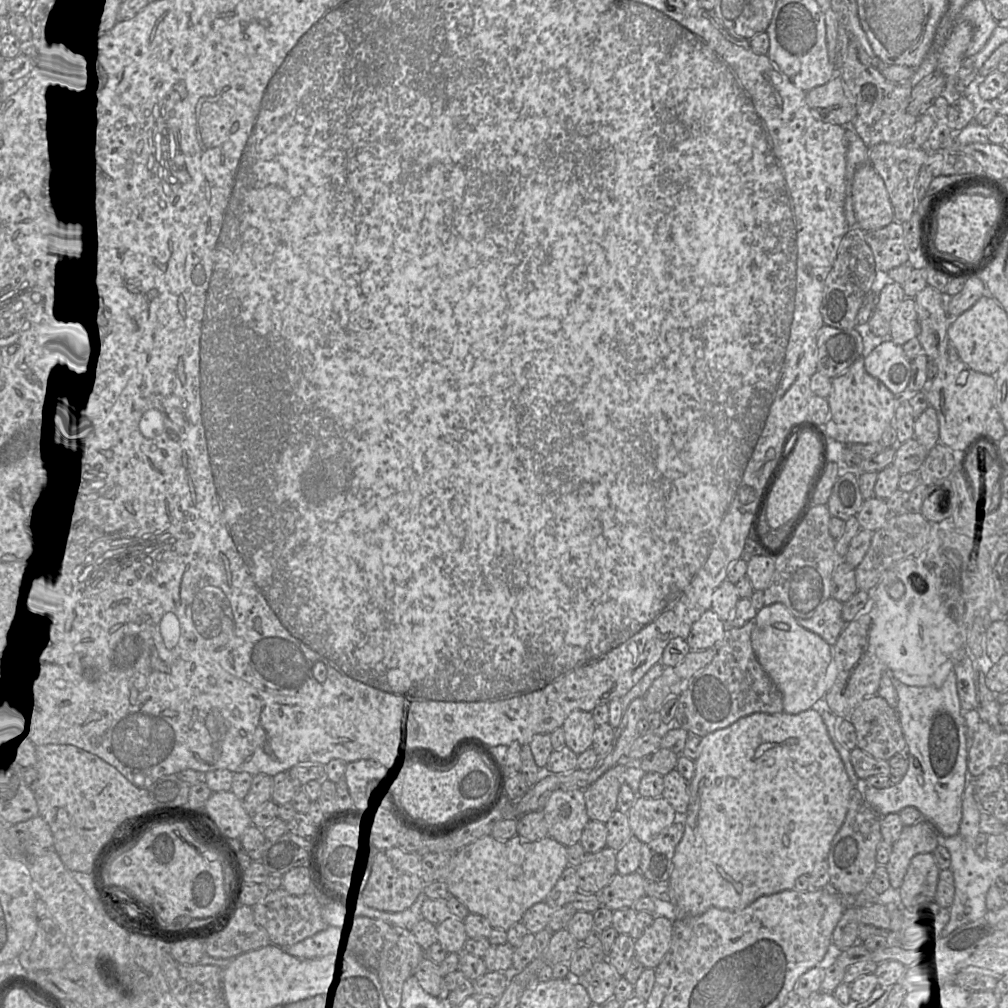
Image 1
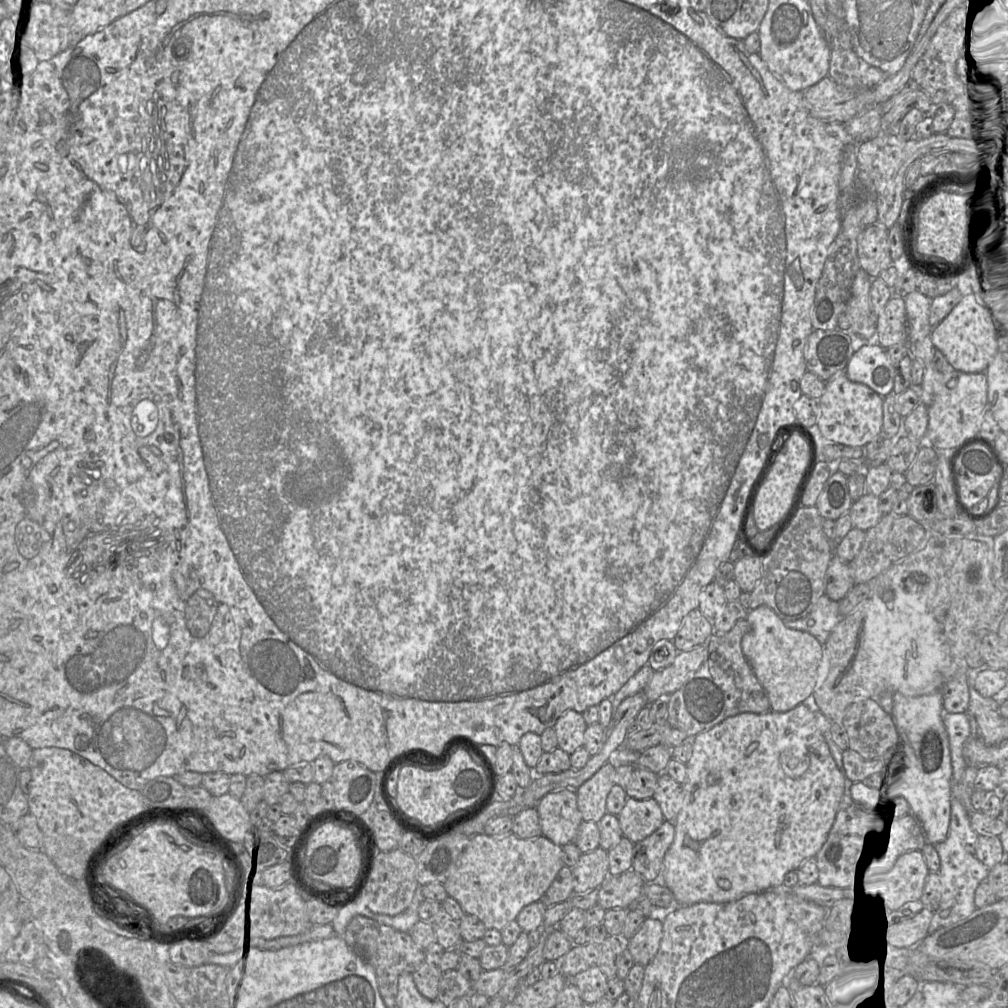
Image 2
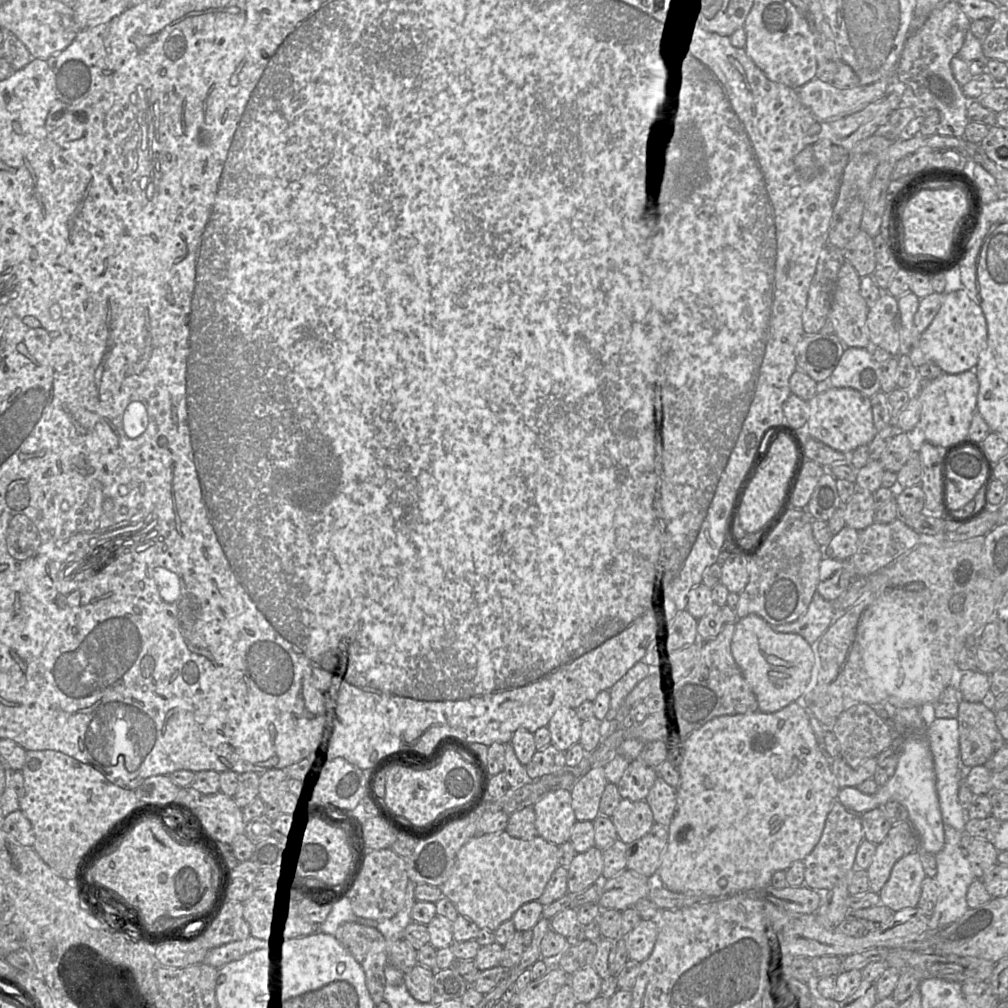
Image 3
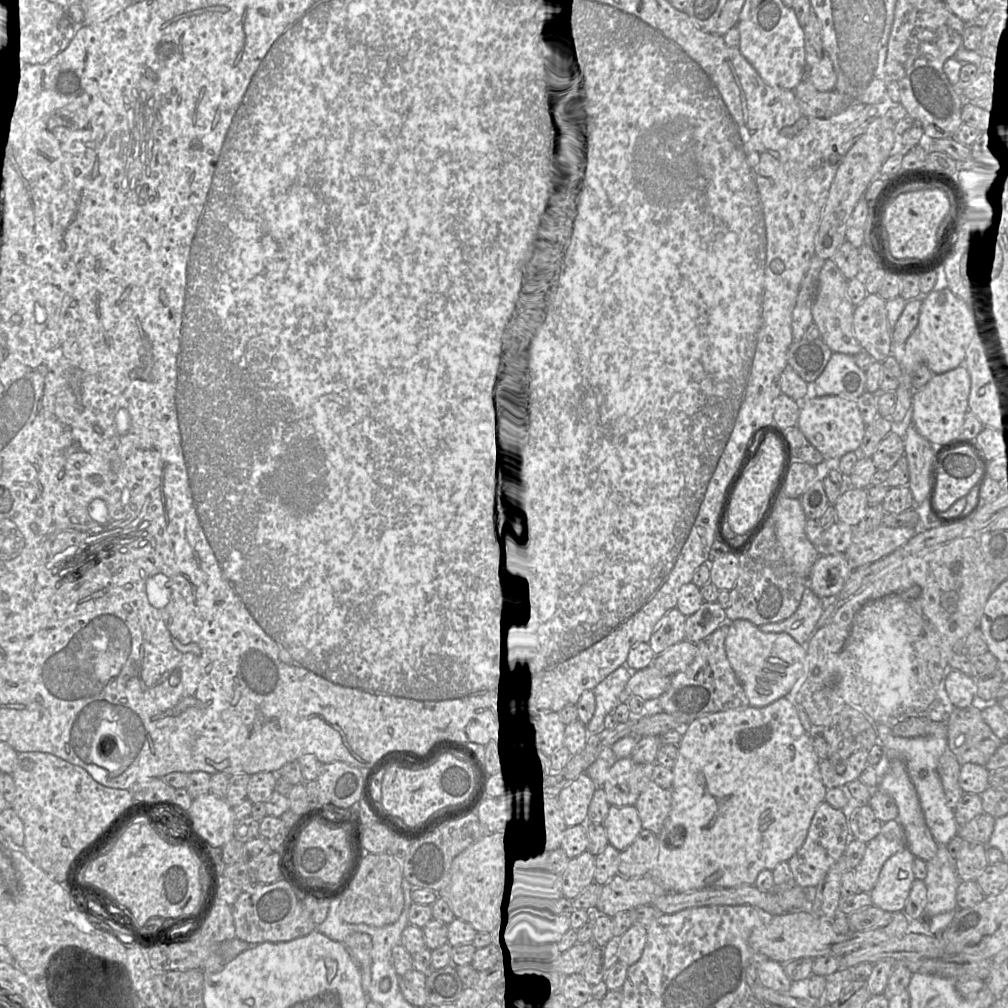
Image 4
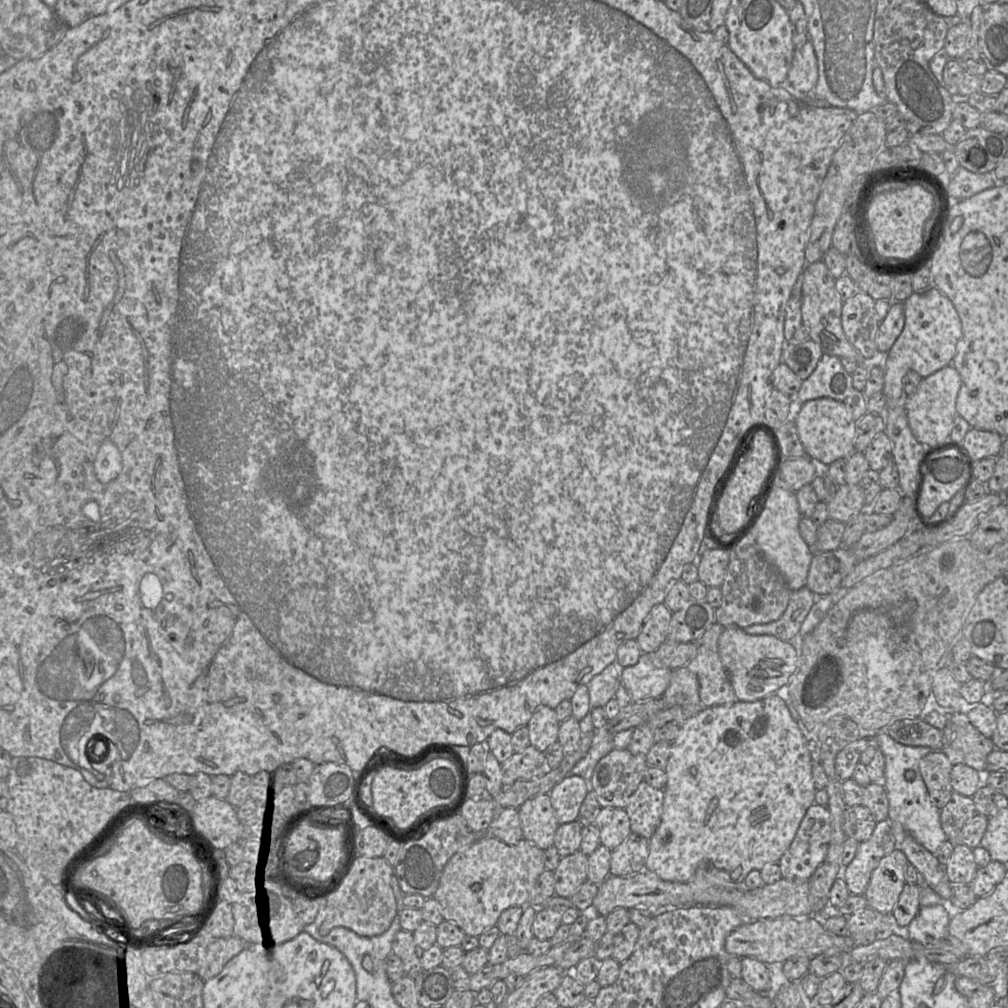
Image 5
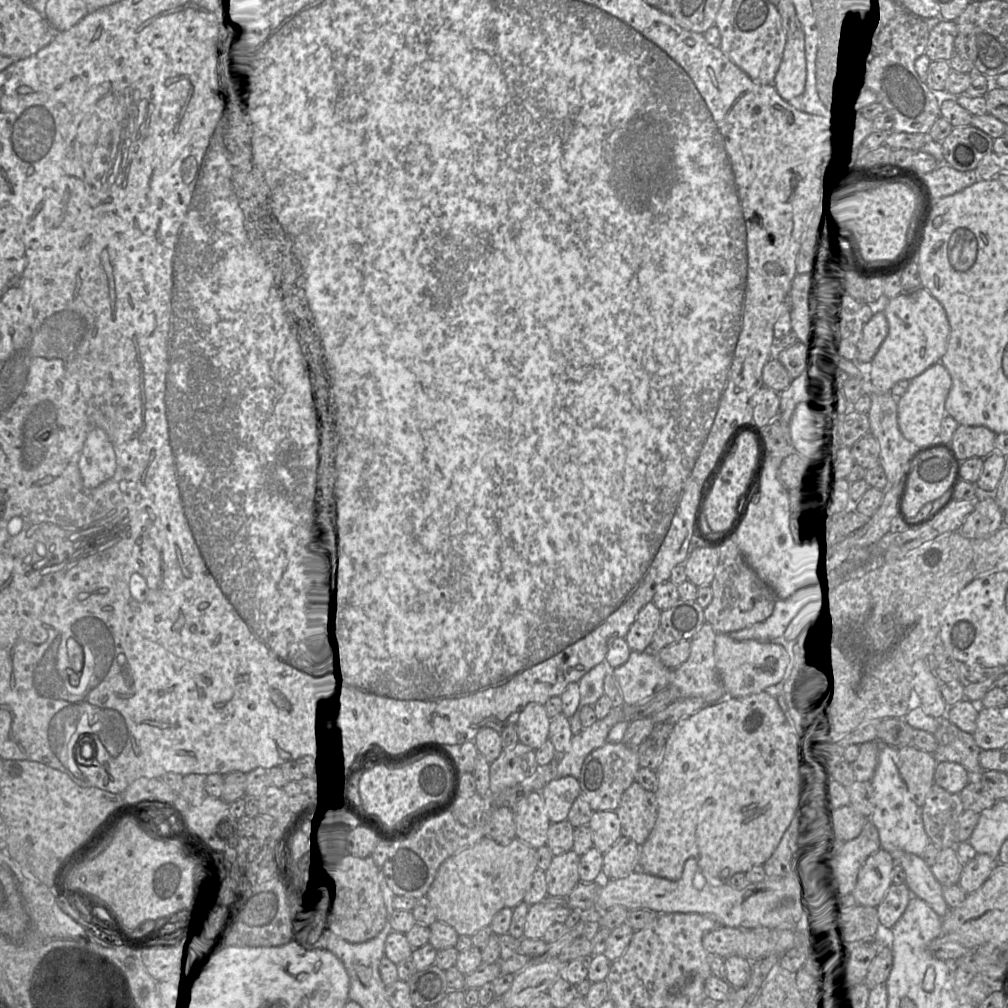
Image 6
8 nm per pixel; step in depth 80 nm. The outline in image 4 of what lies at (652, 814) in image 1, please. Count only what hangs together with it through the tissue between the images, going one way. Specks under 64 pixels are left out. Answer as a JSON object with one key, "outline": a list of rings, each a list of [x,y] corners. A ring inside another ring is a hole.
{"outline":[[[611,805],[602,824],[606,829],[609,844],[619,851],[631,845],[643,829],[635,805]]]}

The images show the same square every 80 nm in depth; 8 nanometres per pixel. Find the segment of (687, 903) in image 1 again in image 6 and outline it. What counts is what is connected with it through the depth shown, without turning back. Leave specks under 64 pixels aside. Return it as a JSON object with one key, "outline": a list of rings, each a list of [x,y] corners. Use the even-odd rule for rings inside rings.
{"outline":[[[768,691],[743,698],[726,696],[721,701],[706,705],[695,714],[675,724],[670,737],[666,740],[663,761],[656,770],[658,787],[655,794],[658,815],[652,832],[641,845],[639,870],[660,878],[678,880],[682,876],[685,862],[690,858],[694,858],[709,875],[720,879],[728,879],[736,873],[745,873],[754,866],[763,866],[776,850],[784,833],[795,819],[797,811],[804,803],[804,785],[802,783],[802,763],[799,747],[800,743],[778,701]]]}

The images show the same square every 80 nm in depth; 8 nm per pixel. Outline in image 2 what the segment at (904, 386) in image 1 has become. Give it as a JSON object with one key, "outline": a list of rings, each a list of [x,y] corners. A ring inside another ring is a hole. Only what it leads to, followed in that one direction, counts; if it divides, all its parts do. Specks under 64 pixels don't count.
{"outline":[[[864,345],[850,358],[845,373],[849,380],[864,384],[879,395],[886,397],[893,393],[897,365],[887,357],[880,345]]]}

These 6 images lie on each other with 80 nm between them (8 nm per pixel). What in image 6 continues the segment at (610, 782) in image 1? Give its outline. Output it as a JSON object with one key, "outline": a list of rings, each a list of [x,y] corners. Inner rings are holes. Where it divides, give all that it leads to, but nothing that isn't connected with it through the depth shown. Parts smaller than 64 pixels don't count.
{"outline":[[[567,776],[551,780],[540,792],[551,823],[556,823],[567,820],[572,804],[581,794],[581,787],[577,778]]]}

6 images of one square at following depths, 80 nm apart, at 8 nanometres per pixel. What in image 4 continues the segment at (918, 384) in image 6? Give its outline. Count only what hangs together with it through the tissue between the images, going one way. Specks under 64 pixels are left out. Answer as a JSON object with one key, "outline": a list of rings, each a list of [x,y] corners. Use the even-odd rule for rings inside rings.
{"outline":[[[963,366],[933,375],[928,383],[914,391],[911,396],[910,414],[913,428],[932,445],[942,445],[959,439],[968,412],[970,387],[970,376]]]}

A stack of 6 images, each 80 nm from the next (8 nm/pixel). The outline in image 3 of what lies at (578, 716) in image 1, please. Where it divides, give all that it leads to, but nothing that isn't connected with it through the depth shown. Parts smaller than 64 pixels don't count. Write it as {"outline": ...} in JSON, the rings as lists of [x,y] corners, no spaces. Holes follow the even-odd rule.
{"outline":[[[570,707],[559,708],[546,726],[550,732],[551,745],[562,752],[566,752],[579,742],[582,722],[575,709]]]}

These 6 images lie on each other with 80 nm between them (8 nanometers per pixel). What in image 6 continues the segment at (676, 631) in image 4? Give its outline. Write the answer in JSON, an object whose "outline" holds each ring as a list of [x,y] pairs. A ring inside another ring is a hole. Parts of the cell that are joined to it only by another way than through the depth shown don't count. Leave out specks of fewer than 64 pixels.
{"outline":[[[652,602],[639,611],[625,637],[631,651],[645,652],[648,650],[659,626],[661,612]]]}

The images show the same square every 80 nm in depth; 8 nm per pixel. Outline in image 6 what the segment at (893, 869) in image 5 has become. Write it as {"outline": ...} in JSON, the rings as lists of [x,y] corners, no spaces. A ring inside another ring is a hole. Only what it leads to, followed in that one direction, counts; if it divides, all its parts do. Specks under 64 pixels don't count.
{"outline":[[[880,849],[870,855],[863,865],[855,894],[866,906],[877,907],[893,884],[892,870],[896,864],[891,853]]]}

